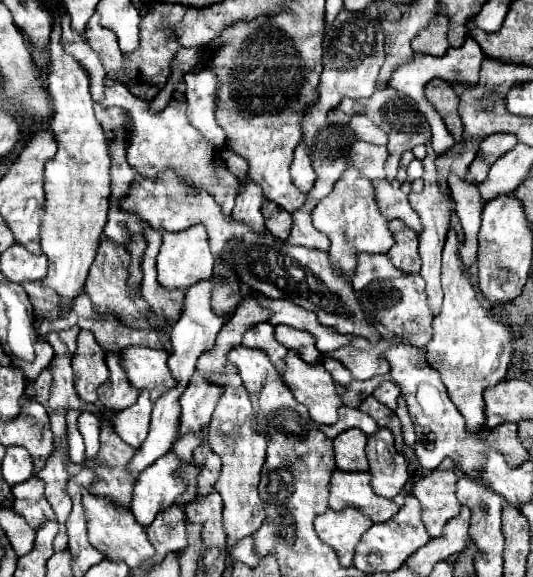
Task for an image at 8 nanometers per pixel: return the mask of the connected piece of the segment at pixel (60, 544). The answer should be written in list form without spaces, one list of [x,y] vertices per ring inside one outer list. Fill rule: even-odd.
[[[64,444],[54,446],[52,456],[48,458],[44,470],[40,470],[38,478],[44,480],[46,484],[46,496],[50,500],[50,504],[56,510],[58,516],[58,524],[60,524],[60,532],[54,538],[54,552],[62,552],[64,548],[68,548],[68,534],[66,534],[66,518],[72,510],[72,502],[70,496],[66,494],[66,482],[68,482],[68,472],[66,472],[66,464],[62,462],[62,452],[66,450]]]

